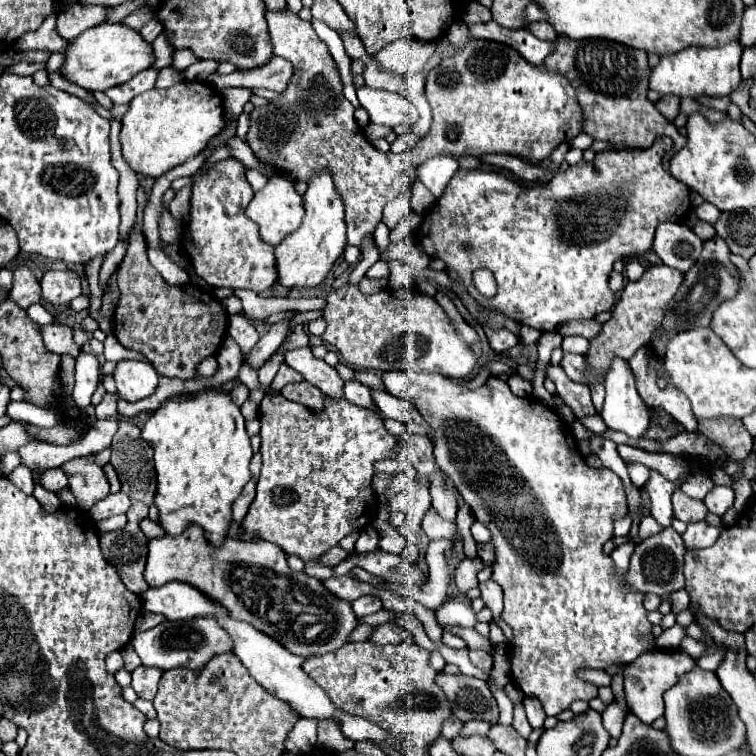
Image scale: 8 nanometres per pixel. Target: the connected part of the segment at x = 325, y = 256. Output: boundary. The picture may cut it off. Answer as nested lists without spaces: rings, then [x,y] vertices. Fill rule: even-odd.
[[[330,169],[314,173],[308,181],[304,199],[304,219],[300,229],[290,233],[276,247],[278,261],[278,281],[286,287],[314,287],[320,285],[328,275],[332,263],[342,255],[346,247],[346,221],[344,221],[344,201],[332,181]]]

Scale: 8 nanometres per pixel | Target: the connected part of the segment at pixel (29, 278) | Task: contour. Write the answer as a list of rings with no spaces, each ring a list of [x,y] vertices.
[[[16,265],[14,267],[14,281],[10,299],[14,299],[22,309],[28,309],[32,303],[40,301],[40,285],[28,265]]]

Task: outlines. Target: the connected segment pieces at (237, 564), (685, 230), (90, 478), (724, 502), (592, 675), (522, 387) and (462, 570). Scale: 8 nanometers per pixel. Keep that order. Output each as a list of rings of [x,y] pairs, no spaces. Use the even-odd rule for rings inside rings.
[[[190,525],[176,537],[164,535],[150,539],[144,577],[150,587],[160,587],[174,579],[194,585],[222,603],[234,619],[248,621],[302,657],[338,649],[342,643],[348,643],[348,635],[356,627],[356,617],[350,613],[348,601],[336,599],[318,579],[306,573],[294,573],[286,565],[286,553],[266,541],[224,539],[216,547],[206,539],[202,527]]]
[[[662,223],[656,229],[654,251],[664,265],[688,271],[702,251],[702,239],[684,223]]]
[[[72,459],[62,465],[68,475],[68,483],[78,501],[78,507],[90,509],[96,501],[110,495],[110,483],[102,473],[102,467],[86,459]]]
[[[716,485],[706,497],[704,497],[704,503],[708,507],[710,513],[716,513],[716,515],[724,515],[728,507],[732,507],[734,503],[734,489],[732,487],[720,487]]]
[[[580,669],[577,671],[577,675],[580,679],[597,687],[610,686],[612,682],[612,676],[608,675],[604,670]]]
[[[518,375],[510,377],[508,379],[508,385],[510,385],[512,393],[518,395],[518,397],[528,397],[532,393],[532,383],[526,381],[526,379],[522,379],[522,377],[518,377]]]
[[[466,557],[458,564],[454,572],[454,582],[461,593],[466,594],[468,590],[478,586],[477,574],[485,566],[479,557],[478,559]]]

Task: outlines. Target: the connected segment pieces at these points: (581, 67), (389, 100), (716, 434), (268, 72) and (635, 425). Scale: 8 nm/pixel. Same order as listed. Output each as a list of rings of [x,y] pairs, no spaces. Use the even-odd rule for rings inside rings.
[[[560,35],[556,43],[556,51],[544,61],[544,67],[562,73],[572,81],[574,89],[578,91],[578,103],[586,117],[586,135],[610,143],[626,143],[640,149],[650,147],[656,137],[668,135],[672,123],[664,119],[664,115],[652,101],[648,101],[646,95],[650,67],[644,51],[606,39],[574,41]]]
[[[360,87],[358,91],[360,105],[368,111],[370,121],[386,127],[398,127],[398,125],[414,125],[418,121],[416,107],[406,107],[406,101],[402,95],[384,91],[384,89],[372,89],[372,87]]]
[[[714,419],[714,421],[698,421],[700,433],[710,441],[720,445],[726,455],[734,461],[744,461],[752,451],[752,437],[742,429],[740,419]]]
[[[274,57],[268,65],[254,71],[234,71],[230,74],[213,73],[206,83],[214,89],[221,90],[228,87],[243,87],[251,89],[270,89],[282,93],[294,75],[294,67],[290,61],[282,57]]]
[[[614,359],[606,375],[606,401],[602,419],[610,429],[622,431],[632,439],[642,439],[650,427],[650,407],[636,391],[628,361]]]

